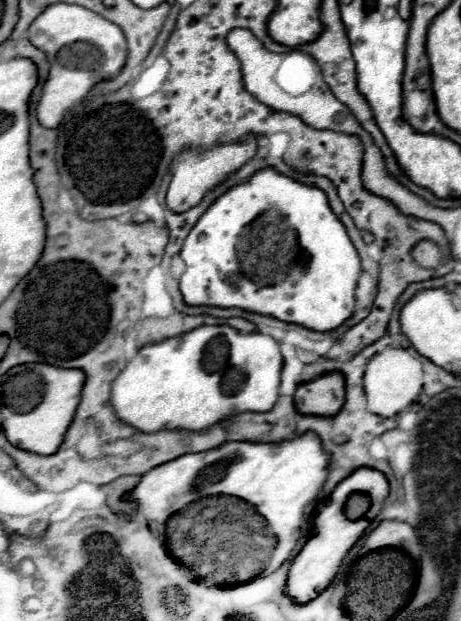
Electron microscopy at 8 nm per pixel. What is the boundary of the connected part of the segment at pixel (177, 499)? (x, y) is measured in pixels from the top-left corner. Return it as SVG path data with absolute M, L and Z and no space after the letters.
M305 432L293 440L275 444L223 442L213 450L183 454L153 468L143 474L141 482L131 494L127 494L127 498L137 500L139 508L149 518L161 522L161 526L165 526L167 518L181 508L217 494L237 496L255 504L259 514L269 520L269 532L277 536L277 548L273 550L269 566L261 572L261 576L267 576L289 560L301 534L305 506L319 496L327 480L329 460L331 456L323 450L323 442L315 432Z

